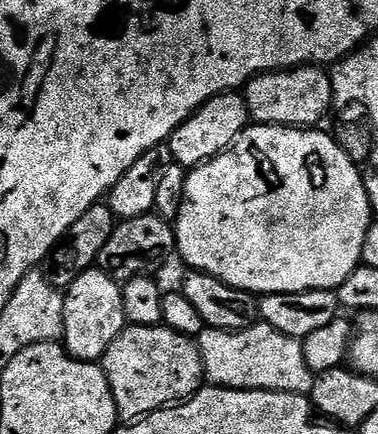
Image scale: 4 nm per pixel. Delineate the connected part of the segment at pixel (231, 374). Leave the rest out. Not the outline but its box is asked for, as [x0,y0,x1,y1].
[195,323,313,394]

